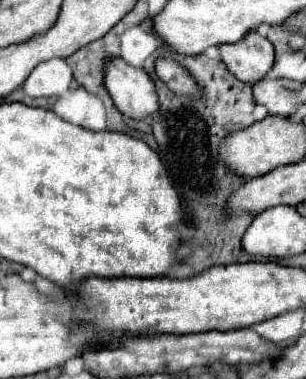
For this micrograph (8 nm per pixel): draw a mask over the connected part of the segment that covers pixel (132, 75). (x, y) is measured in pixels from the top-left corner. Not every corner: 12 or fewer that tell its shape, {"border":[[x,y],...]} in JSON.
{"border":[[124,59],[106,65],[104,83],[122,115],[158,113],[156,87]]}

